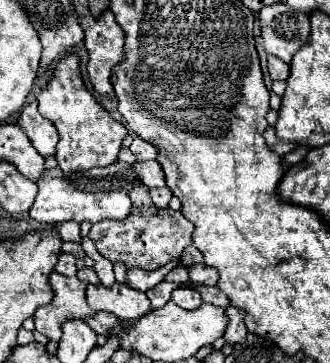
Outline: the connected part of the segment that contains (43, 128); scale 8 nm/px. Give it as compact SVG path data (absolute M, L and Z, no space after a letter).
M31 102L27 104L23 110L21 110L21 118L17 122L23 132L27 134L27 138L31 140L33 148L43 156L43 158L49 158L49 156L55 156L55 146L57 146L57 130L55 126L45 120L39 112L37 112L37 102Z

